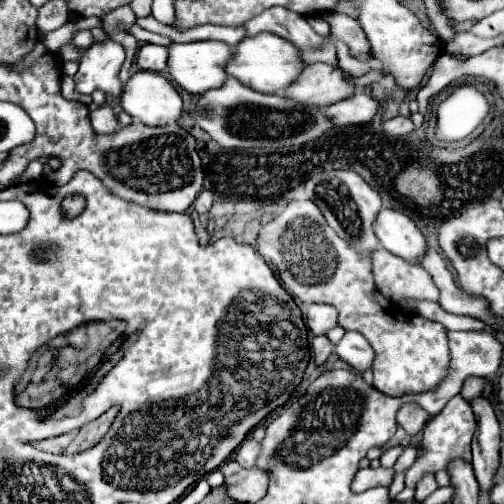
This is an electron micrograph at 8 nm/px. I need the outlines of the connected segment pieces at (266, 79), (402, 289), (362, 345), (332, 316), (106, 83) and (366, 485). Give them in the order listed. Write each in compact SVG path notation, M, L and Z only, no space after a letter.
M259 33L255 37L245 37L237 47L233 47L225 71L259 93L281 93L283 87L287 87L287 83L291 83L303 67L305 63L299 59L299 51L295 51L291 43L271 33Z
M385 249L373 251L371 259L375 285L387 299L399 301L401 297L413 297L439 301L439 289L435 287L433 279L423 273L423 267L405 263L403 259L391 255Z
M347 331L343 339L335 345L335 353L357 373L371 369L375 361L375 351L371 343L357 331Z
M309 305L305 313L305 325L311 335L325 335L329 329L337 325L337 311L335 307L327 305Z
M105 39L101 43L91 45L87 51L83 51L81 61L79 61L79 71L75 73L77 91L87 93L87 95L91 95L93 89L101 89L103 93L117 93L121 89L117 75L119 75L123 59L125 59L125 49L123 49L121 43L117 43L113 39Z
M369 467L369 469L359 469L357 471L357 475L352 481L351 489L354 492L363 492L376 486L389 487L391 481L393 481L393 471L391 469L383 469L383 467L371 469Z

